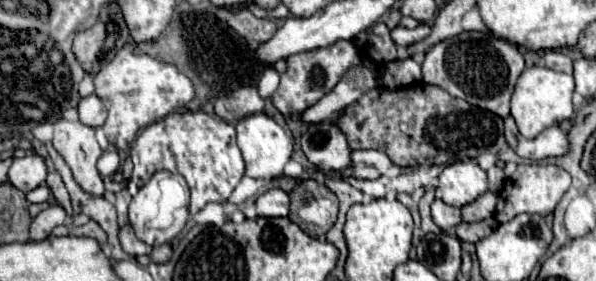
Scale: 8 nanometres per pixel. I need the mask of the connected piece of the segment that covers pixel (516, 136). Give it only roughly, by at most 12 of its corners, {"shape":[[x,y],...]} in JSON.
{"shape":[[513,117],[505,119],[505,139],[523,159],[541,161],[569,153],[569,135],[549,127],[525,139]]}

